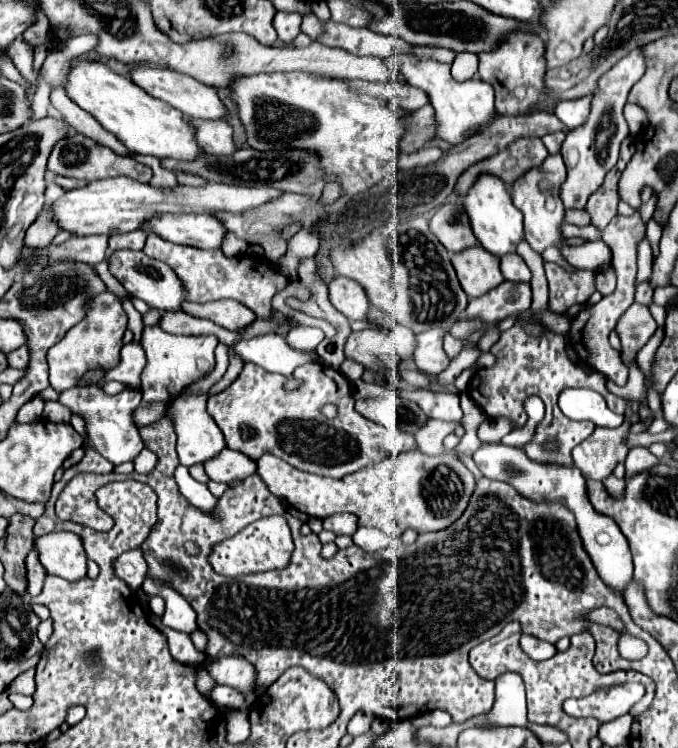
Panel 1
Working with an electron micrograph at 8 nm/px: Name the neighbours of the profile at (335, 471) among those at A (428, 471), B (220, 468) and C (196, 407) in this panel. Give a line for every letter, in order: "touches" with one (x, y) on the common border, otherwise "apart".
A: touches (326, 475)
B: touches (242, 452)
C: touches (215, 422)

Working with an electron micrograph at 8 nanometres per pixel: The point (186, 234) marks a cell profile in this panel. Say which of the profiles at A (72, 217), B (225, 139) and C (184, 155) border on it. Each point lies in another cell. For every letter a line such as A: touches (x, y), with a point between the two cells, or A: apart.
A: touches (178, 213)
B: apart
C: apart

